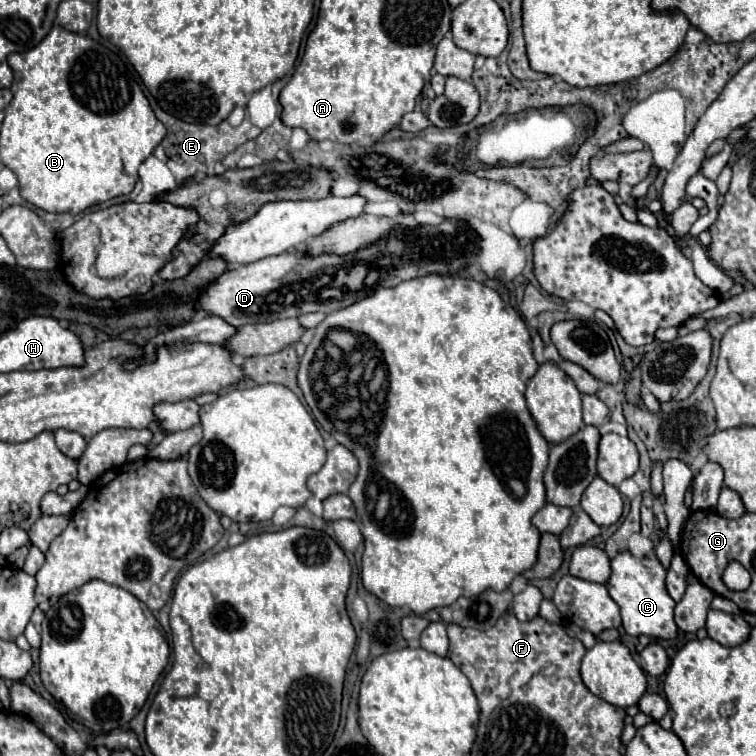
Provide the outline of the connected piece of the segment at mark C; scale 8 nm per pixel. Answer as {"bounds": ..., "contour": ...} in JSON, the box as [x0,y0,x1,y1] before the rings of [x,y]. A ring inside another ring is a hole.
{"bounds":[607,551,677,639],"contour":[[[629,551],[617,553],[615,559],[611,559],[611,577],[607,581],[607,591],[611,599],[619,605],[621,617],[623,617],[623,629],[629,635],[649,635],[657,639],[675,639],[677,635],[677,625],[673,621],[673,607],[675,601],[669,597],[665,589],[665,569],[655,557],[635,557]]]}

